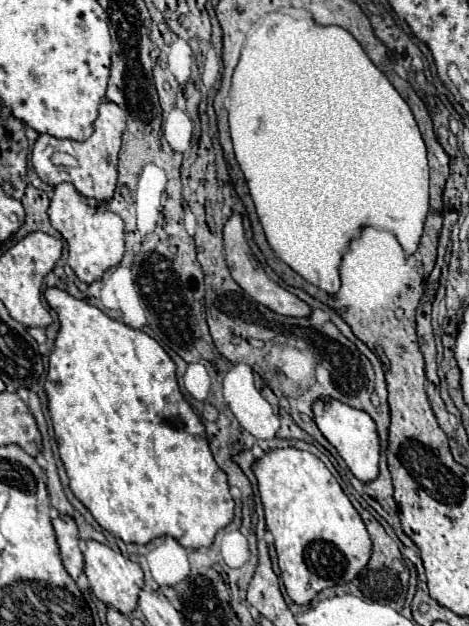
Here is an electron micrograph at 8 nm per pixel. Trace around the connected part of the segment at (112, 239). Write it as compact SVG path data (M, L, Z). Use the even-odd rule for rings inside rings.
M61 183L55 187L55 195L49 205L49 219L51 225L63 235L69 245L69 265L75 275L85 281L93 283L103 277L109 267L121 263L125 253L125 239L123 239L123 219L107 209L107 203L99 203L81 195L71 183Z

